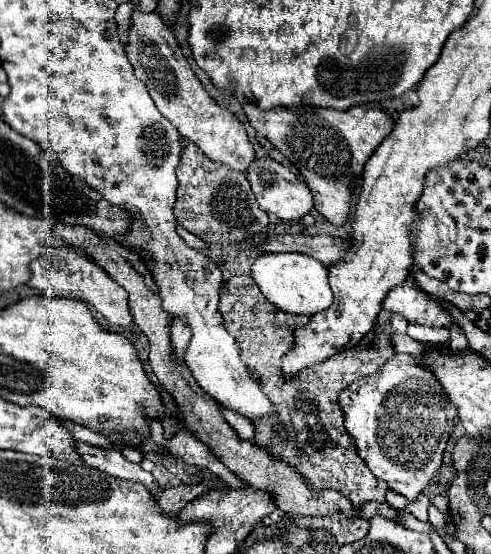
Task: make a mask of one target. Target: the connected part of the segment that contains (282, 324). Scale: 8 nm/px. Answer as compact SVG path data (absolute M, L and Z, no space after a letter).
M233 276L225 282L219 310L229 334L237 338L237 348L241 350L243 364L249 368L251 378L257 380L265 396L275 404L275 412L269 420L257 420L257 436L253 438L253 444L265 448L269 456L277 456L283 464L293 466L305 478L309 490L341 492L351 500L353 508L367 502L385 502L389 486L385 486L383 480L377 480L365 460L357 454L355 440L345 430L339 394L345 386L353 384L353 380L379 372L381 366L397 354L393 350L389 324L375 322L353 348L337 352L337 356L331 356L321 364L303 368L293 380L285 380L285 376L281 376L281 358L285 352L293 350L295 328L297 324L307 324L307 318L273 308L273 304L261 296L261 290L251 276Z

